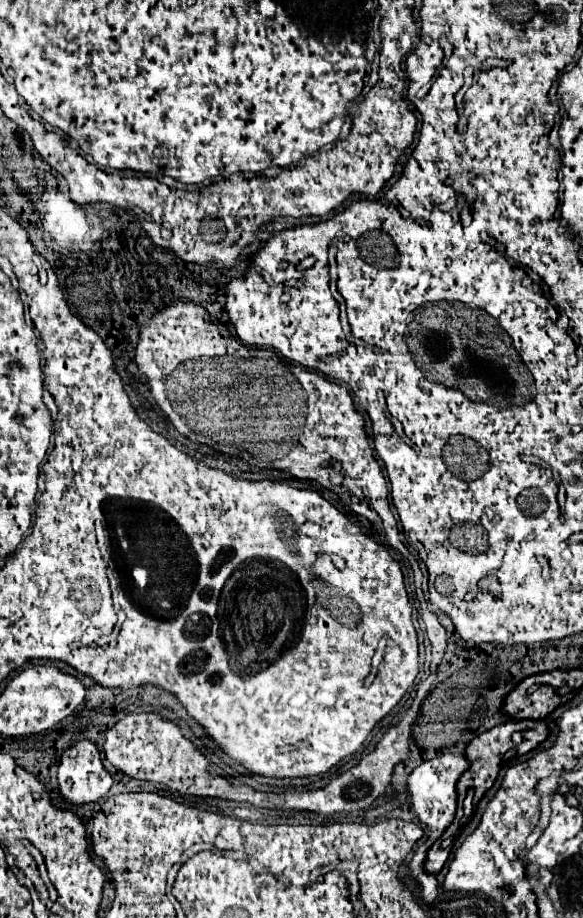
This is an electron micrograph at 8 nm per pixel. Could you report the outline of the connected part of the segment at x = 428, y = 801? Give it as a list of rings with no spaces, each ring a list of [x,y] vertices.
[[[443,753],[437,755],[435,759],[423,761],[417,765],[409,775],[407,775],[407,793],[409,793],[409,807],[415,813],[415,819],[427,825],[427,843],[435,843],[439,835],[445,831],[447,823],[455,817],[455,783],[459,775],[467,767],[465,755],[455,755],[455,753]]]

